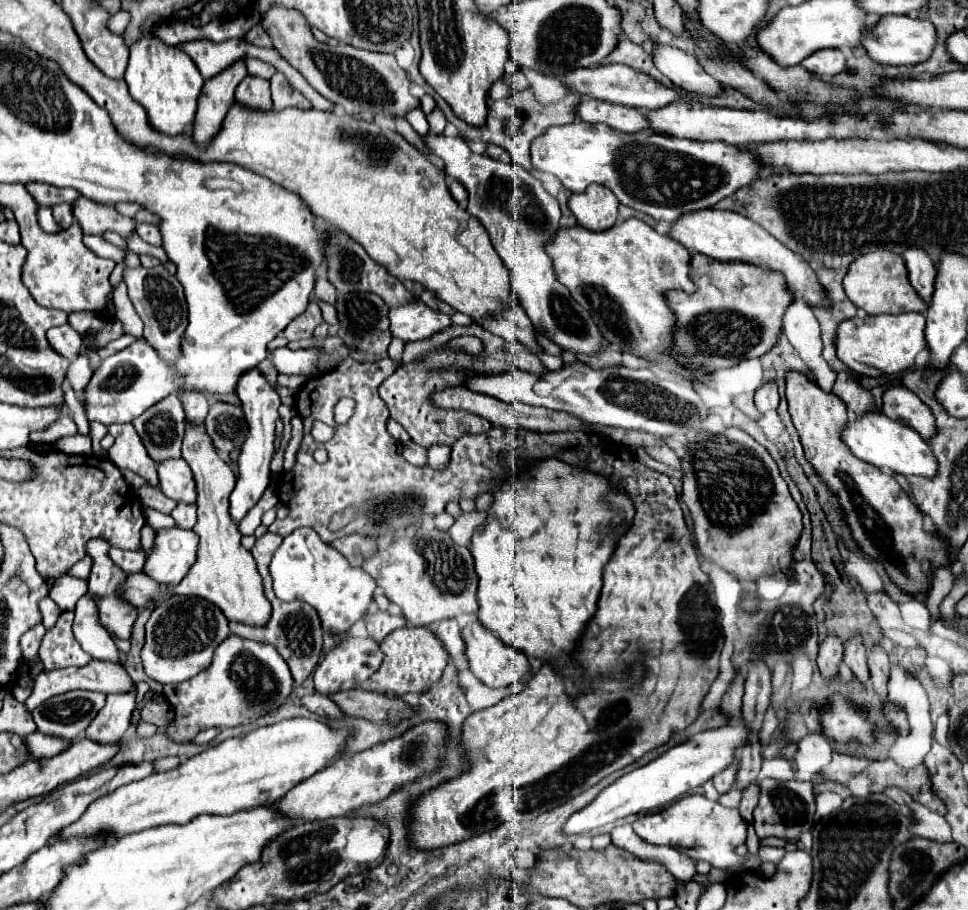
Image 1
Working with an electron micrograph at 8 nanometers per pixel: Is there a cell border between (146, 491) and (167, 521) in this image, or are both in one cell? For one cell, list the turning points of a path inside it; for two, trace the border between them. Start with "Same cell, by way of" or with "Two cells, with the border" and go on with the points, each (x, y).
Two cells, with the border (144, 507), (156, 509), (161, 513), (171, 514)

